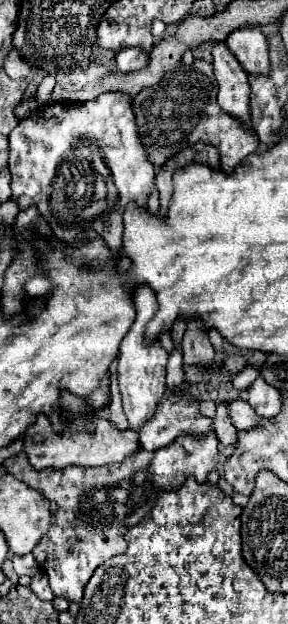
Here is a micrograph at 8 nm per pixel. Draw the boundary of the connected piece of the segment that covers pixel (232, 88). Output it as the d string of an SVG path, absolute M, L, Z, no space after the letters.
M217 42L213 48L213 68L219 84L219 106L241 124L251 124L251 88L247 72L223 42Z

